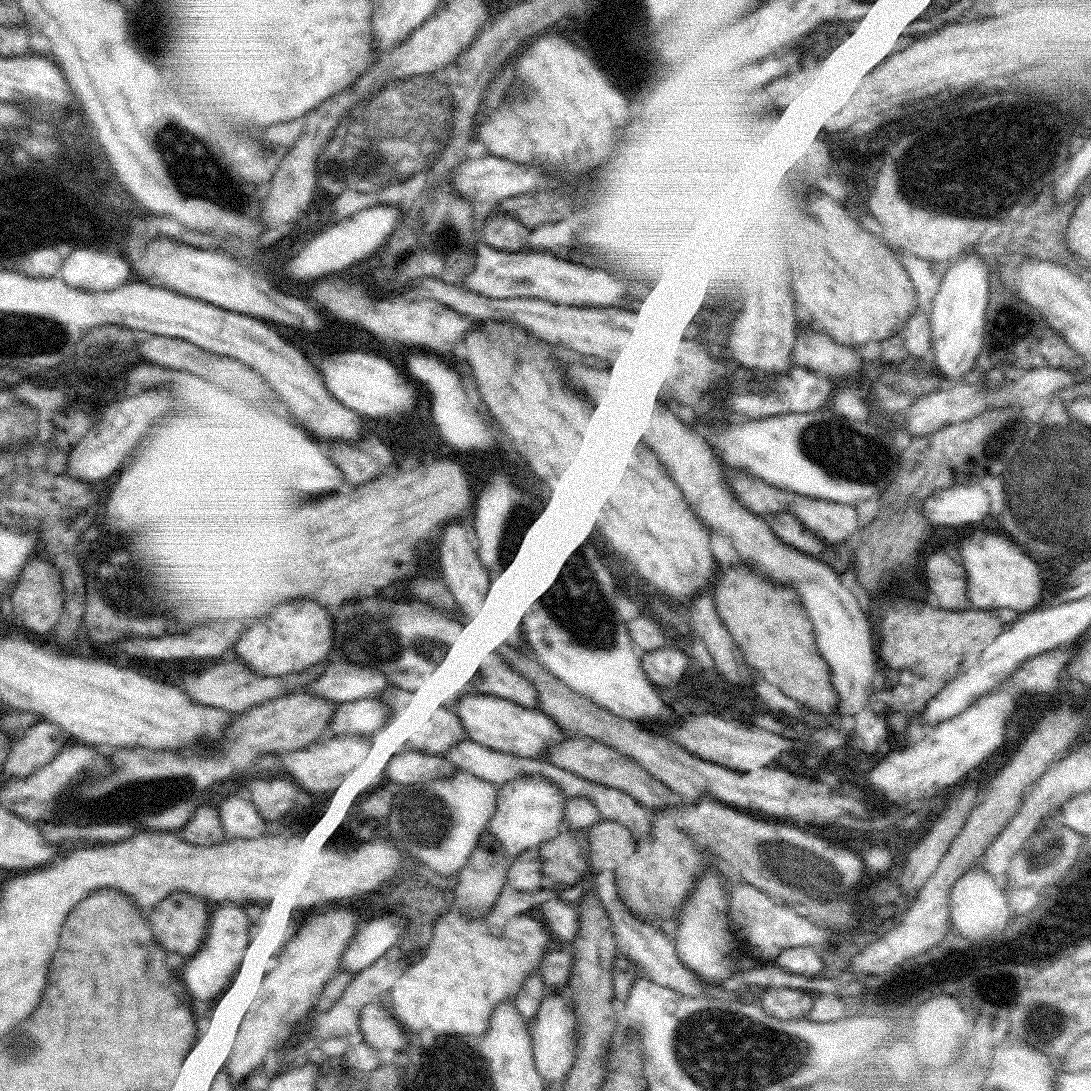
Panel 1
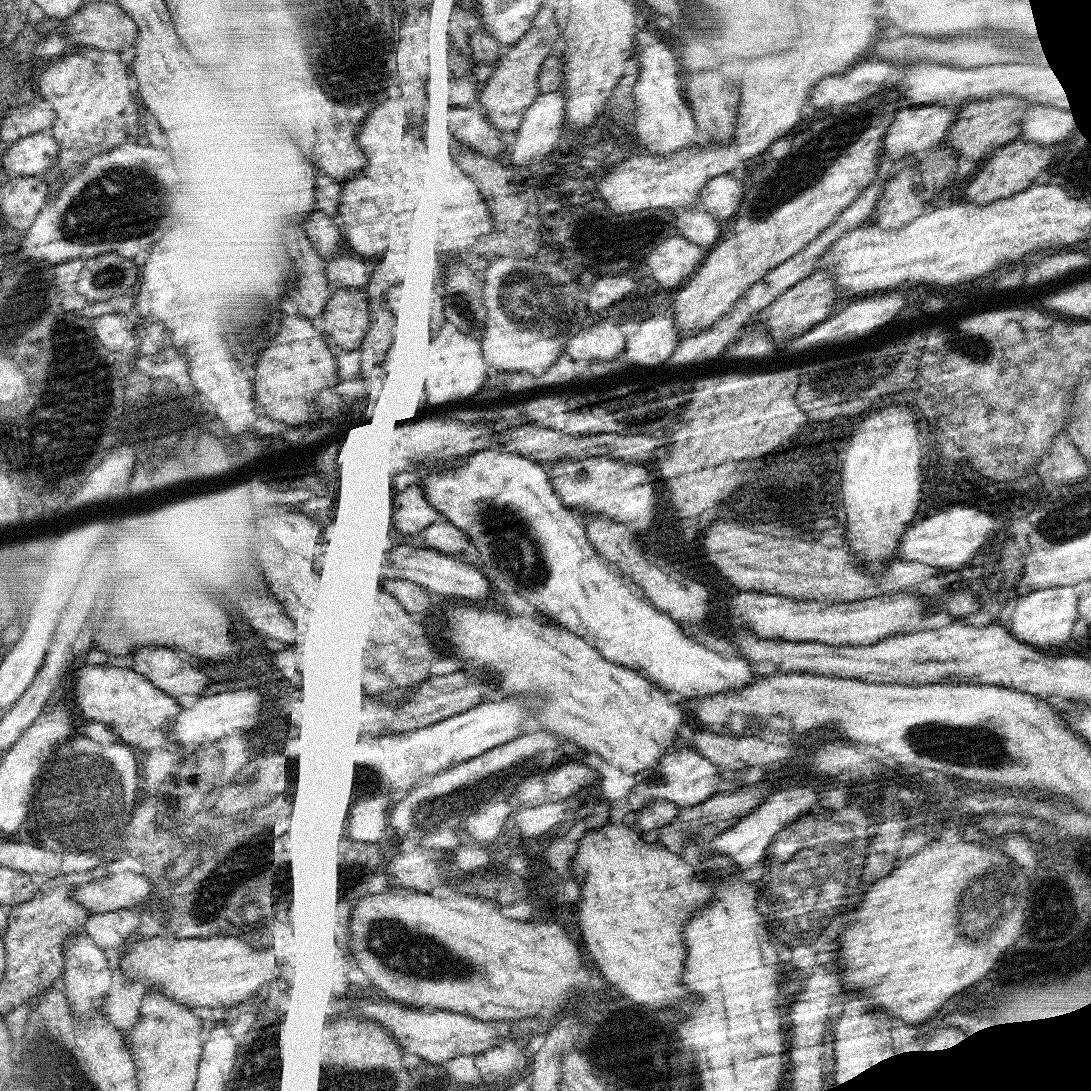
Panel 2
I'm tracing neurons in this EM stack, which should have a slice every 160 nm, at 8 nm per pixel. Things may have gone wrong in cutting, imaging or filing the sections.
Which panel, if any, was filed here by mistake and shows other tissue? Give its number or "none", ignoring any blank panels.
none

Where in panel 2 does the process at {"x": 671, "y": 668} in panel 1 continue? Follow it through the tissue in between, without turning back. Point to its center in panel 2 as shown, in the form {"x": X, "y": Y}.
{"x": 412, "y": 512}

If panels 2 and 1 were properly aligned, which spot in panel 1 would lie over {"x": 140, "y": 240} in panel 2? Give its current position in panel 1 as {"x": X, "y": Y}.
{"x": 724, "y": 1011}

